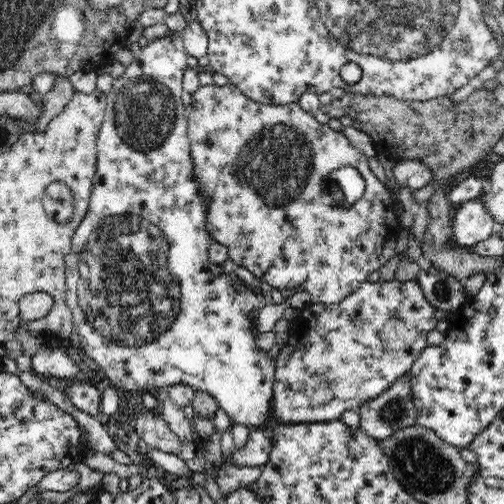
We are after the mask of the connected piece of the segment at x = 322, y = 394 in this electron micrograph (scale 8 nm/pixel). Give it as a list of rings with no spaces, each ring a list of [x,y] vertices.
[[[398,280],[392,282],[378,281],[376,283],[364,282],[359,288],[350,292],[343,300],[334,304],[324,303],[310,303],[305,305],[302,309],[297,309],[292,312],[290,335],[287,342],[279,352],[275,359],[275,383],[274,383],[274,400],[273,400],[273,420],[277,424],[304,424],[304,422],[326,422],[334,421],[341,418],[346,410],[357,410],[364,402],[374,400],[375,397],[380,396],[382,392],[388,390],[393,385],[396,379],[400,379],[409,372],[414,364],[414,360],[418,358],[418,354],[422,352],[428,344],[426,337],[428,333],[434,329],[439,322],[434,315],[435,306],[432,306],[428,299],[424,297],[422,288],[417,281],[407,281],[400,283]]]

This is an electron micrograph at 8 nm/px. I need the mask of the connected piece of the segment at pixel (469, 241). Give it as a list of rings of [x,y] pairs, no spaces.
[[[482,196],[461,203],[452,223],[452,232],[455,242],[464,245],[470,252],[477,242],[490,238],[497,226],[490,211],[486,211],[486,205],[482,203]]]

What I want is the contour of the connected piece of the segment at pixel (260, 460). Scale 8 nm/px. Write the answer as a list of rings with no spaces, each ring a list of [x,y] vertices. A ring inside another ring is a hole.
[[[254,430],[249,432],[247,443],[241,449],[236,449],[231,462],[227,465],[262,466],[266,464],[271,450],[271,432],[268,430]]]

